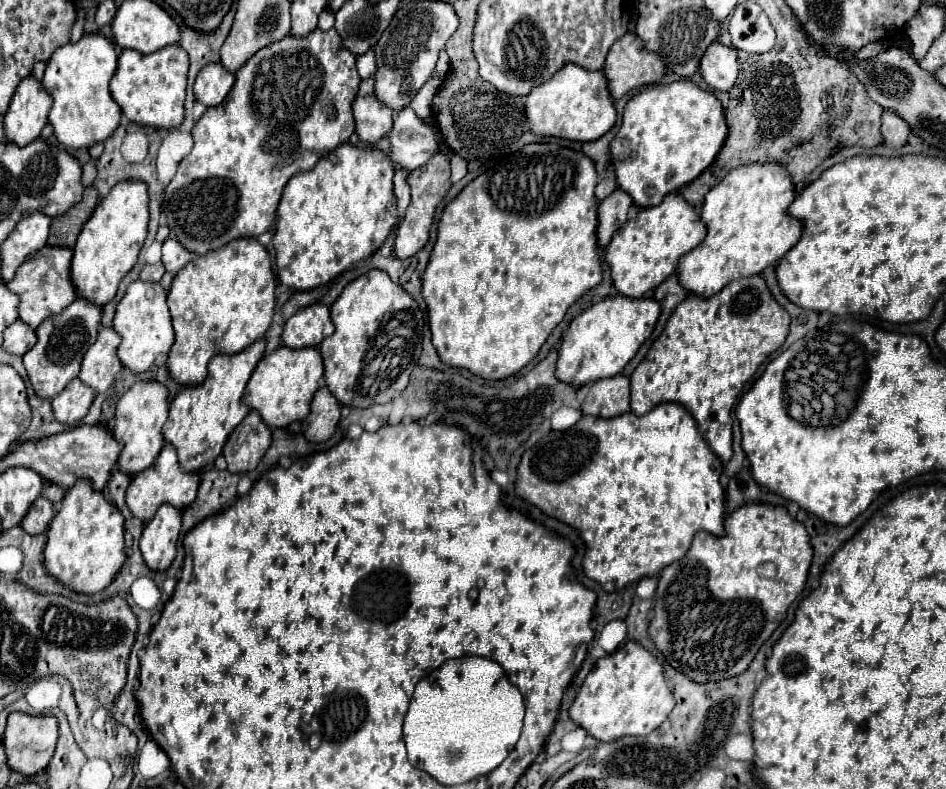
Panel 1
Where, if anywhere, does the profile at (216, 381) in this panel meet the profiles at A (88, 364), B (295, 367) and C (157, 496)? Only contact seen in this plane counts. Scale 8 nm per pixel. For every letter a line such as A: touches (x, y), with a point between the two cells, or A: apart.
A: apart
B: touches (247, 381)
C: touches (178, 459)

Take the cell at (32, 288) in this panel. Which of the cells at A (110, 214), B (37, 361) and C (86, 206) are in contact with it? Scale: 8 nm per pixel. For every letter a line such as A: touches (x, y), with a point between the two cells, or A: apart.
A: touches (70, 274)
B: touches (55, 314)
C: touches (60, 246)

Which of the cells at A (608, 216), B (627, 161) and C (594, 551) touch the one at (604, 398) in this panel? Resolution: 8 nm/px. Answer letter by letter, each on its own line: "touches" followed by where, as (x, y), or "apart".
A: apart
B: apart
C: touches (606, 417)

